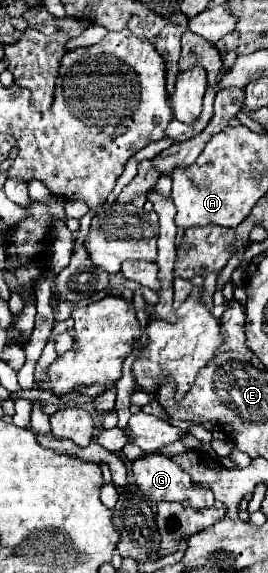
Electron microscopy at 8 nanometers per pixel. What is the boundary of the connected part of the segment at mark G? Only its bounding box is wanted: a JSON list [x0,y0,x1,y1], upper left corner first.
[132,455,214,509]

